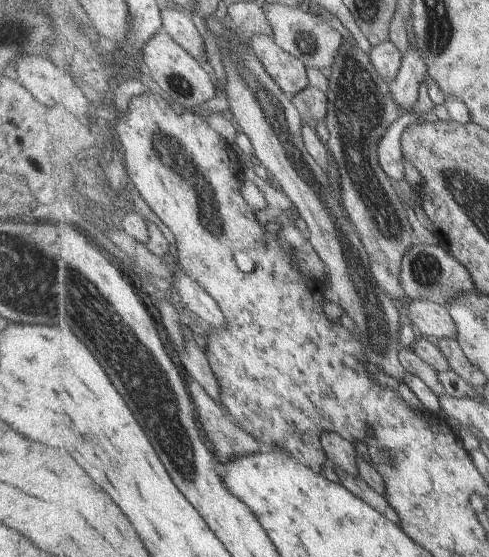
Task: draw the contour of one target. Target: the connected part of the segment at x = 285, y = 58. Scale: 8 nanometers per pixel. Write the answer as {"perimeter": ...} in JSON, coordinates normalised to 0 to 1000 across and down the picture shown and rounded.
{"perimeter":[[[519,63],[507,72],[546,129],[589,174],[634,153],[626,115],[571,81],[558,63]]]}

